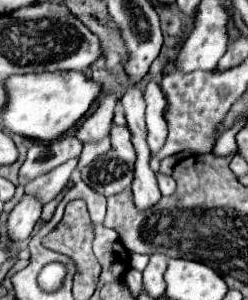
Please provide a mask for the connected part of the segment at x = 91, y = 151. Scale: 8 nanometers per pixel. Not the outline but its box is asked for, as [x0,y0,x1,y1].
[74,137,110,179]

